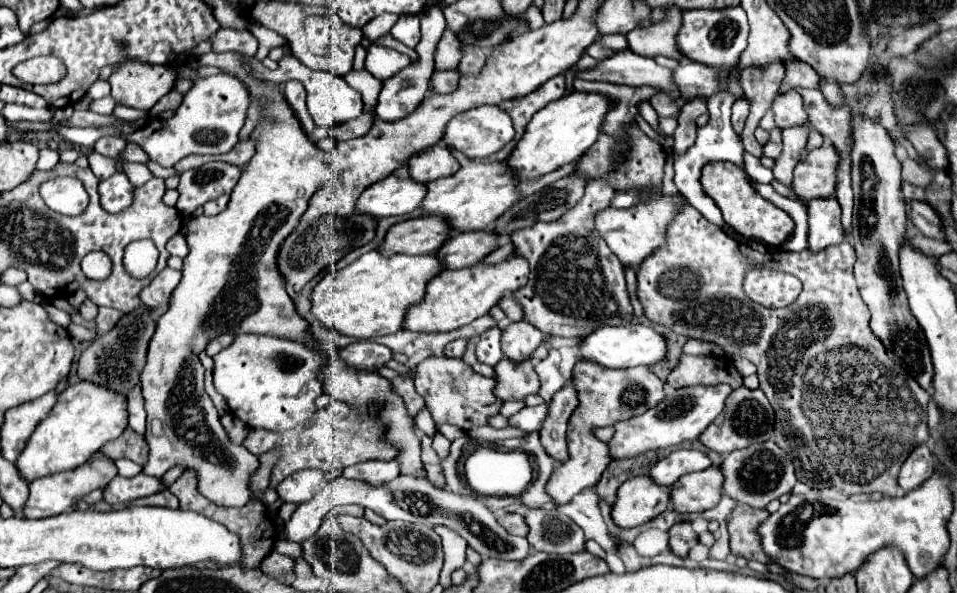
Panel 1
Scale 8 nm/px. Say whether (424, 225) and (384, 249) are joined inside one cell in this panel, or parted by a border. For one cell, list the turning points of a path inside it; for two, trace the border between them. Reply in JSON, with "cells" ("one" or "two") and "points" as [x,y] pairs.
{"cells":"one","points":[[425,231]]}

